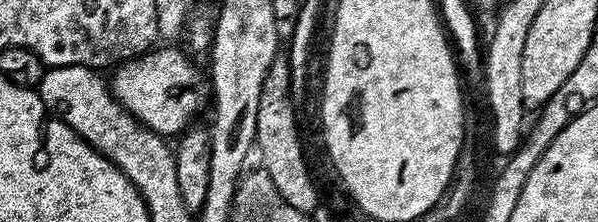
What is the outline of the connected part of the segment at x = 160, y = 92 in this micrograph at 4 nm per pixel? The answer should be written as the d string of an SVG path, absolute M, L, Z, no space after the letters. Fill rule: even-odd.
M174 45L155 46L144 55L127 59L108 79L114 98L123 109L143 127L163 137L181 136L193 124L190 122L197 117L202 107L202 87L198 82L202 77L204 79L204 75L189 59L191 56L183 51L177 51Z

